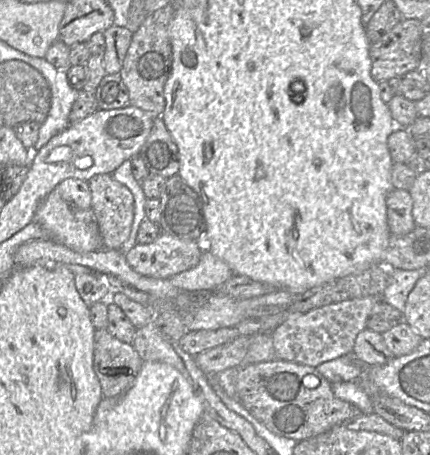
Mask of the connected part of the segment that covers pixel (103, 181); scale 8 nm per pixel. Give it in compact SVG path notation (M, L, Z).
M97 174L88 180L91 209L95 216L103 247L120 249L128 239L135 216L132 192L112 174Z

